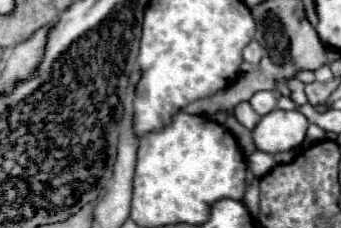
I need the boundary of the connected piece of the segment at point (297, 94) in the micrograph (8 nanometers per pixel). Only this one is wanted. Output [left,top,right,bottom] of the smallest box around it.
[286,78,307,106]

